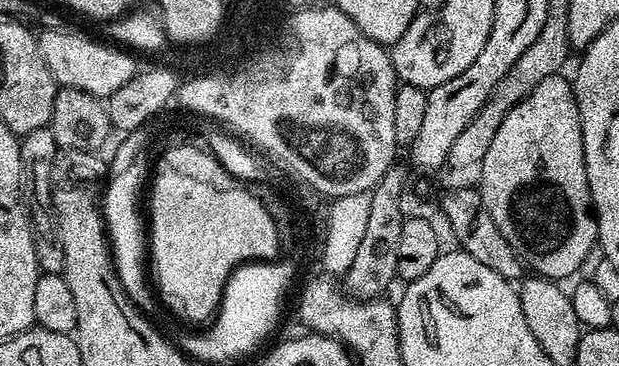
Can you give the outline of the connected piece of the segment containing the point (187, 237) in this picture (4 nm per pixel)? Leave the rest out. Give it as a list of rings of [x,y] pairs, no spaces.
[[[164,174],[163,180],[158,180],[150,185],[151,189],[151,220],[149,216],[149,256],[153,261],[153,276],[159,279],[159,292],[157,288],[157,296],[167,303],[167,308],[175,316],[180,316],[183,320],[207,320],[219,311],[219,305],[223,302],[223,291],[227,285],[227,279],[236,268],[252,262],[267,261],[271,262],[280,255],[279,236],[275,229],[275,220],[271,217],[268,205],[262,204],[258,200],[258,195],[254,191],[247,196],[239,196],[239,192],[234,194],[212,194],[210,188],[196,186],[193,182],[184,184],[180,179],[169,178]]]

